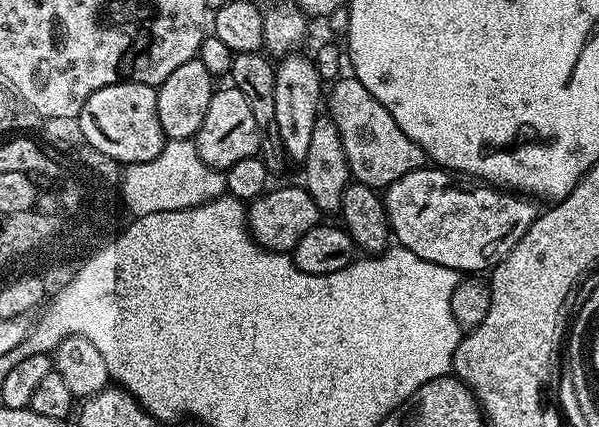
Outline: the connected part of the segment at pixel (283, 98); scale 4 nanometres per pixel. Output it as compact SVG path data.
M290 53L286 57L278 59L275 66L275 83L273 84L275 131L283 145L284 155L290 161L292 158L295 164L303 163L305 152L309 152L309 143L311 143L313 136L313 124L315 119L320 117L321 103L325 98L325 83L320 78L314 61L308 55L306 58L301 53Z

